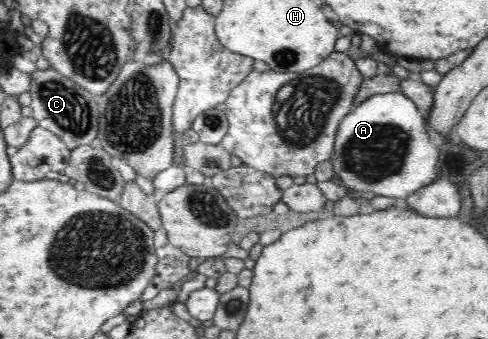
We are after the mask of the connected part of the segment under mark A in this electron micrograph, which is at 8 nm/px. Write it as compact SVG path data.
M400 89L395 92L376 92L348 112L336 130L333 152L331 162L336 181L344 187L359 191L360 194L372 192L394 199L408 197L433 183L437 176L436 165L440 156L440 149L431 143L423 125L422 112L416 102Z

